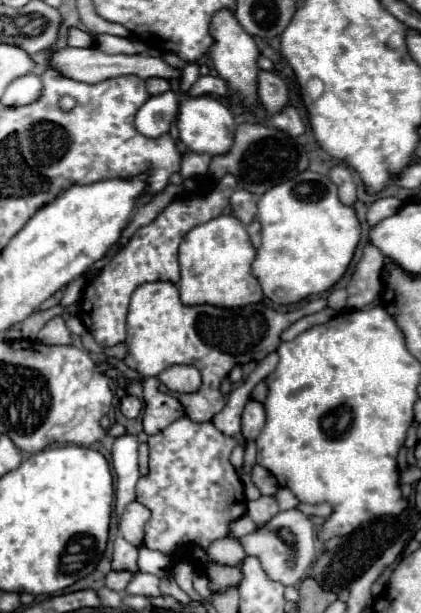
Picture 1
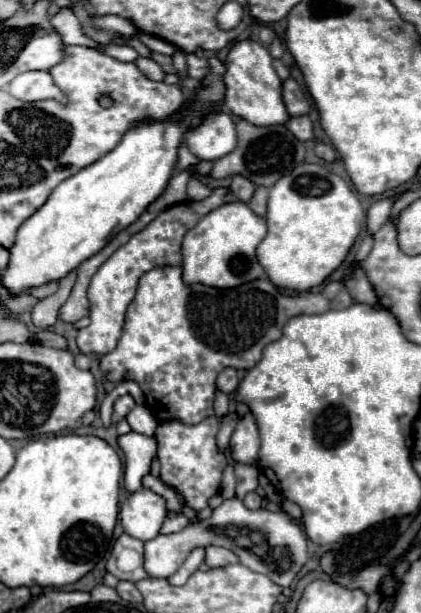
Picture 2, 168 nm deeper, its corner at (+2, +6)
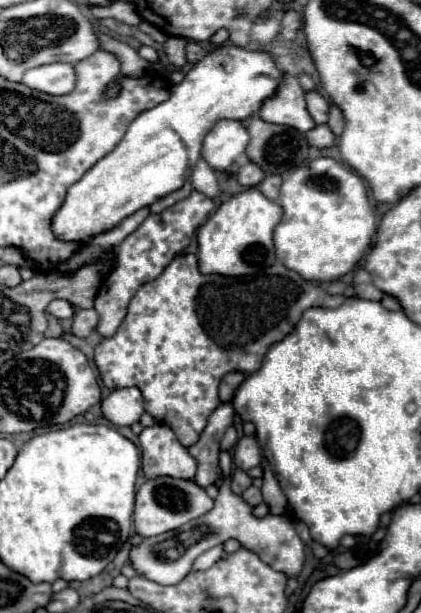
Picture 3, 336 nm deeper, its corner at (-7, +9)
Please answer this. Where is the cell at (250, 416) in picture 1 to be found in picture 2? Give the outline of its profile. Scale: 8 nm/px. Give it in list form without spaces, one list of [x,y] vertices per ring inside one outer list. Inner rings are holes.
[[[245,415],[231,435],[231,457],[243,465],[257,465],[259,431],[253,415]]]

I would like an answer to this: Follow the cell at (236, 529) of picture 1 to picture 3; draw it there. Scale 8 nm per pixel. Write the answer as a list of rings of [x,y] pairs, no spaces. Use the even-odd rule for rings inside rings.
[[[168,476],[146,480],[136,492],[136,510],[134,510],[136,534],[148,538],[148,536],[164,534],[168,530],[176,530],[182,524],[194,520],[196,516],[210,512],[212,506],[214,506],[214,500],[192,480],[180,480],[180,478],[168,478]]]

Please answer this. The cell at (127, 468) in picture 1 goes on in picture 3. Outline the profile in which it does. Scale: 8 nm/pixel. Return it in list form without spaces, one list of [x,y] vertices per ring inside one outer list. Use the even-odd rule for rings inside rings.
[[[166,424],[144,428],[138,442],[142,448],[142,472],[146,478],[170,476],[190,480],[196,474],[196,460]]]

